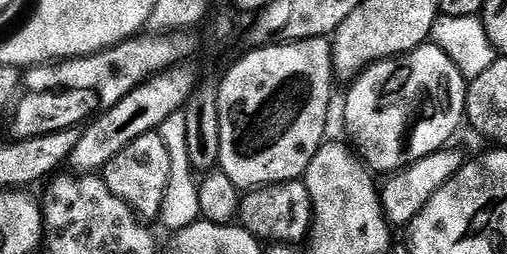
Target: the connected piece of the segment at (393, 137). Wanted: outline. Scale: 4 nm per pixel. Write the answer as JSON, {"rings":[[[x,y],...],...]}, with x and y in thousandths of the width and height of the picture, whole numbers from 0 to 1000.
{"rings":[[[852,165],[765,236],[744,236],[688,335],[690,366],[682,378],[688,563],[740,681],[789,677],[838,614],[872,594],[893,555],[888,547],[915,488],[921,343],[919,303],[899,276],[892,228]]]}

